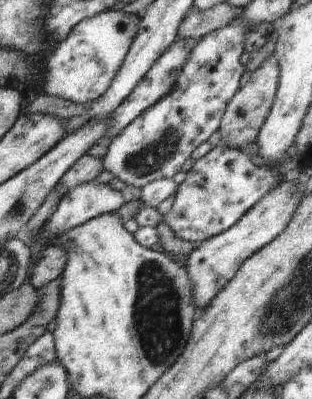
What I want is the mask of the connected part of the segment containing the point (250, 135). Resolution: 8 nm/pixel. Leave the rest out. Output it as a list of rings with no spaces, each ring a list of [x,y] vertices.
[[[273,53],[255,71],[251,72],[250,79],[245,83],[245,86],[238,89],[227,104],[218,129],[223,145],[239,149],[240,146],[253,143],[257,139],[259,130],[269,115],[272,101],[275,99],[279,78],[280,65],[277,56]]]

